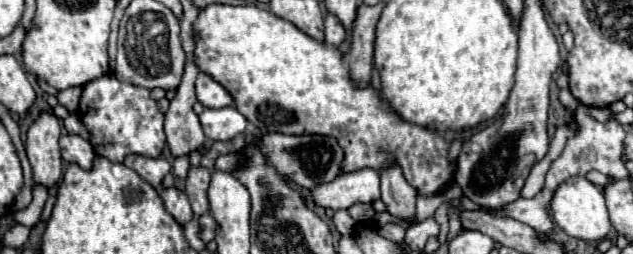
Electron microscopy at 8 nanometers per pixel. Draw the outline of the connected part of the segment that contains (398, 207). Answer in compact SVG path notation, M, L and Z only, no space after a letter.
M387 167L381 177L381 201L393 217L407 223L415 221L417 191L405 181L399 167Z

